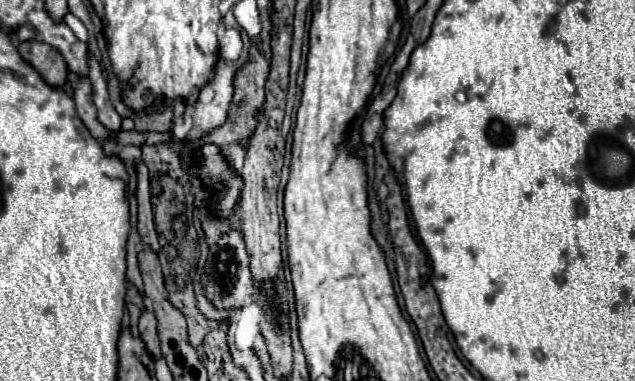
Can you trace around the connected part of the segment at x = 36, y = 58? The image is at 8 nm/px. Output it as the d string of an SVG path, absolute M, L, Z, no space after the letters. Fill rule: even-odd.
M28 40L18 46L22 58L30 62L38 74L50 84L50 86L64 86L68 78L68 66L58 50L54 50L50 44Z

